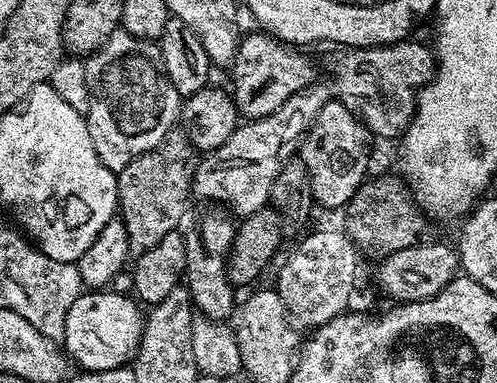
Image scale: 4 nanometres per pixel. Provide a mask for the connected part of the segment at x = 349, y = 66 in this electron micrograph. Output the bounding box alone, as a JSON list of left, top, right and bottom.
[331,40,435,139]

